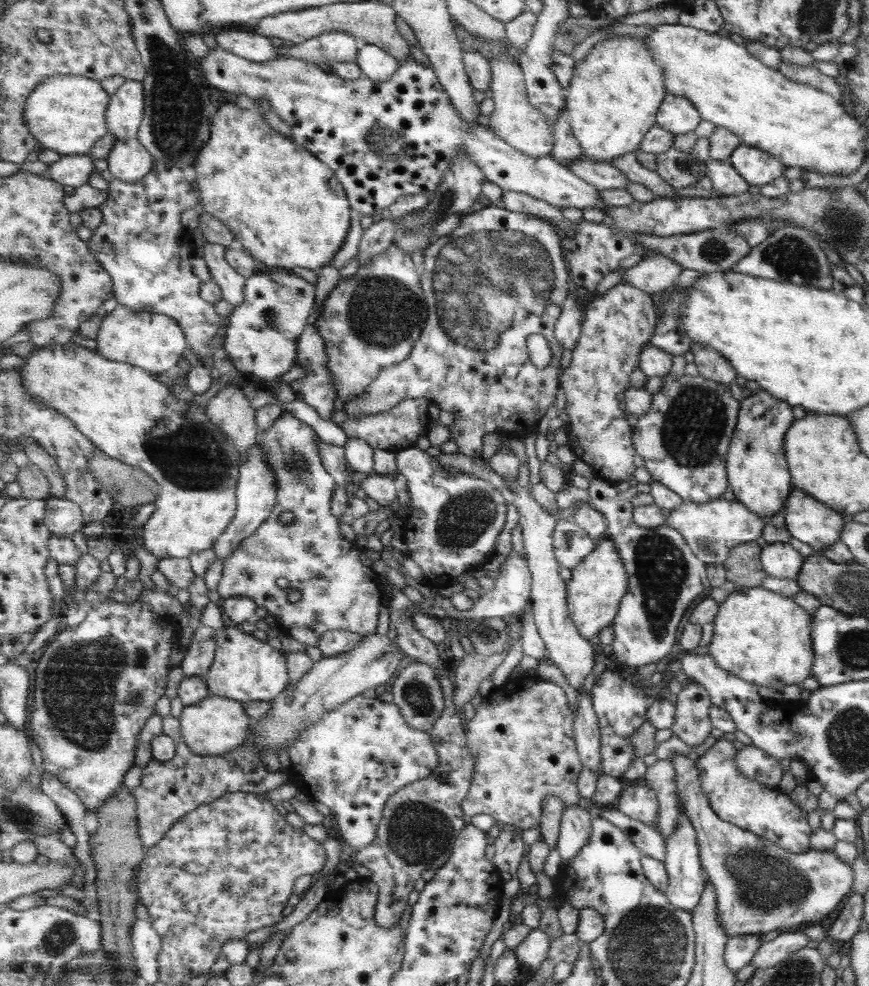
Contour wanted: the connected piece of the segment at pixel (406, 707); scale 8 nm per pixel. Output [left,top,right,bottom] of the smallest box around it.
[389,661,446,733]

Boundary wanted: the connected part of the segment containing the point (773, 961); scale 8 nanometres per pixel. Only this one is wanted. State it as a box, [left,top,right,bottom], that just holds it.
[749,928,808,969]

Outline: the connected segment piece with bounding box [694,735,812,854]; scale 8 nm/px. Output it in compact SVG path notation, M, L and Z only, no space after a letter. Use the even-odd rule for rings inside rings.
M715 736L714 739L695 755L694 762L700 777L700 786L708 798L709 805L725 822L733 823L741 830L748 830L783 850L799 854L809 849L809 835L812 830L804 815L786 794L777 789L767 790L755 780L747 778L736 769L738 751L731 741Z

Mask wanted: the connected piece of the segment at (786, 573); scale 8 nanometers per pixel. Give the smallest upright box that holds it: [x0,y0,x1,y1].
[759,542,803,580]

